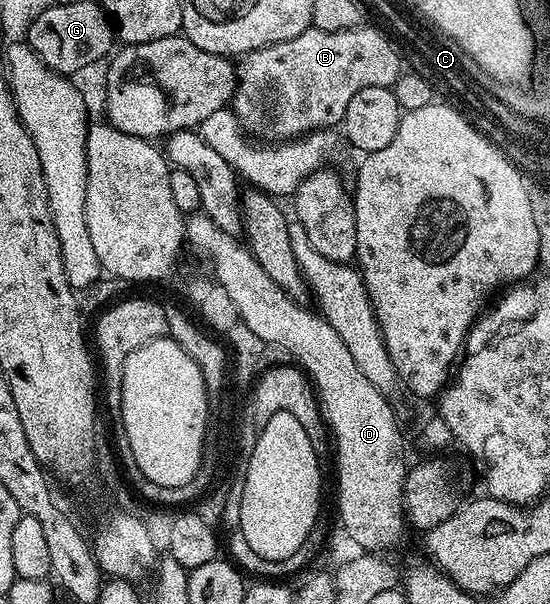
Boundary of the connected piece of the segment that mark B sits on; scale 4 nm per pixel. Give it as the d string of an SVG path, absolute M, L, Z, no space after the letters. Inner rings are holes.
M370 25L348 31L322 31L311 27L289 41L251 51L238 60L233 114L244 128L260 127L267 131L271 127L270 138L275 141L290 141L310 131L338 128L355 93L370 86L394 88L401 74L395 57L399 50Z

